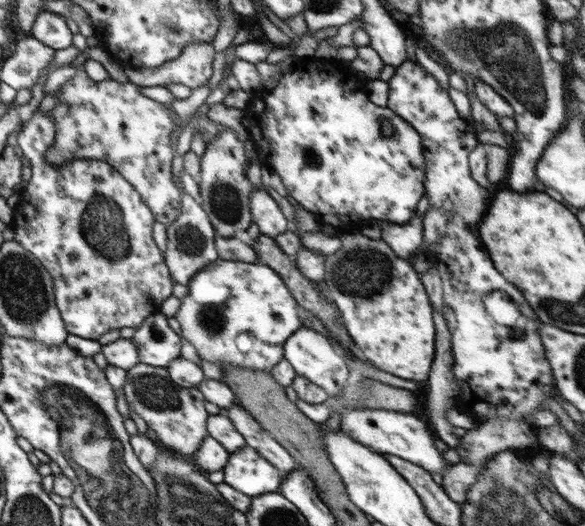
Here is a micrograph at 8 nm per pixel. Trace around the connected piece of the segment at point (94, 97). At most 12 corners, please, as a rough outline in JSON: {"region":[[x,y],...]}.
{"region":[[79,68],[53,166],[106,161],[166,227],[181,213],[173,112]]}

